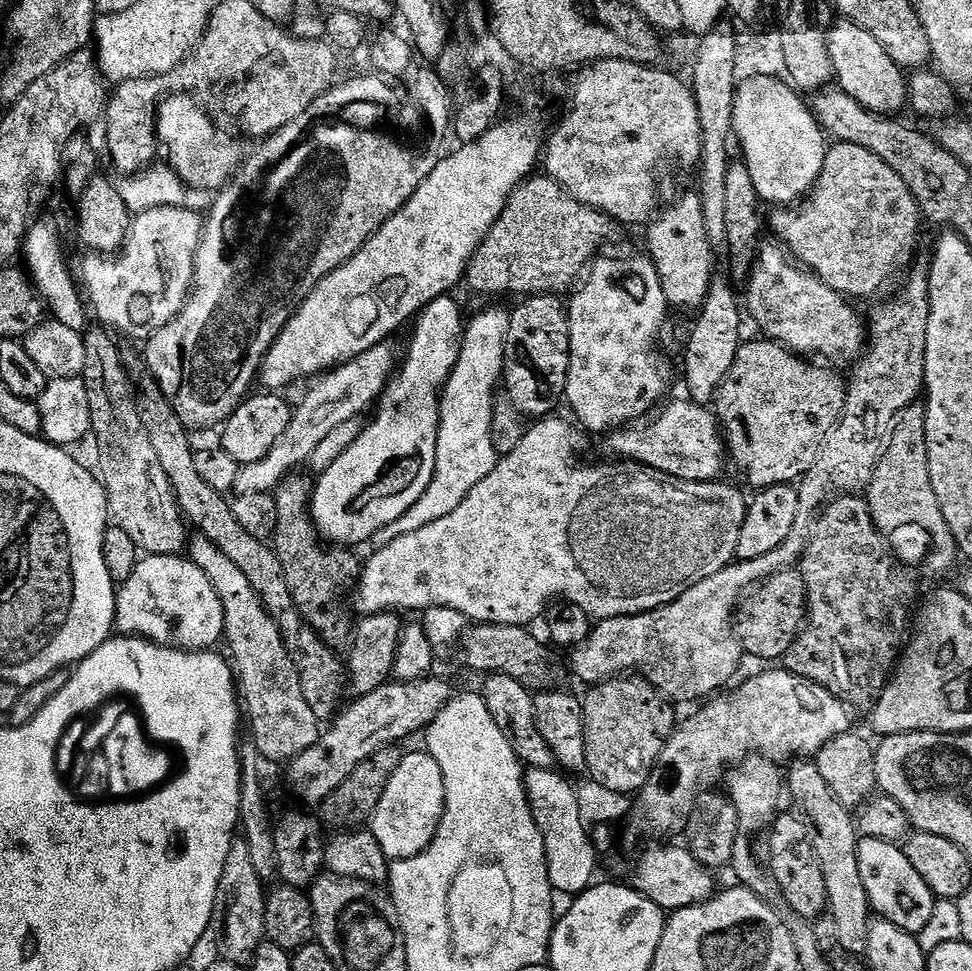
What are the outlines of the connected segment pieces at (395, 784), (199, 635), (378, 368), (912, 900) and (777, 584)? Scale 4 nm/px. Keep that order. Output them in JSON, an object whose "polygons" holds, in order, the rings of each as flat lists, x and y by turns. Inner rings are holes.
{"polygons":[[[427,750,412,752,401,759,400,764,392,771,390,782,378,802,375,812,370,817,370,831,375,834,380,848,389,861,405,860,416,856,432,845,436,831,440,829,440,820,444,817,444,775,440,763]],[[145,555,130,578,119,585,116,593,116,628,125,636,138,636,169,648,208,650,219,640,221,642,225,635,224,603,207,574,187,555]],[[385,342,374,346,370,351,357,356,355,360,323,373,316,382,320,384,314,385,301,398,300,405,298,403,295,405,290,426,286,430,286,434,282,434,282,438,278,438,274,450,270,450,270,454,266,454,266,458,241,467,236,479,235,491,240,494,271,493,295,469,292,468,295,464,310,459,315,454,316,447,343,420,351,418,352,408,356,412,364,412,368,407,371,409,379,401,398,364,398,356,396,360,390,345,391,343]],[[869,836,863,837,860,841,860,869,862,870,862,882,868,891,872,908,875,911,880,911,879,915,883,919,894,922,898,927,904,928,913,934,919,934,931,922,932,915,936,912,938,896,932,891,932,888,924,880,922,874,911,864,905,849,899,843,870,838]],[[781,570,773,572,763,587,756,591,753,591,742,604,744,621,741,619,738,624,743,636,742,643,749,657,757,656,760,660,776,662,792,649,793,642,796,641,796,637,800,635,806,623,808,586,799,571]]]}

